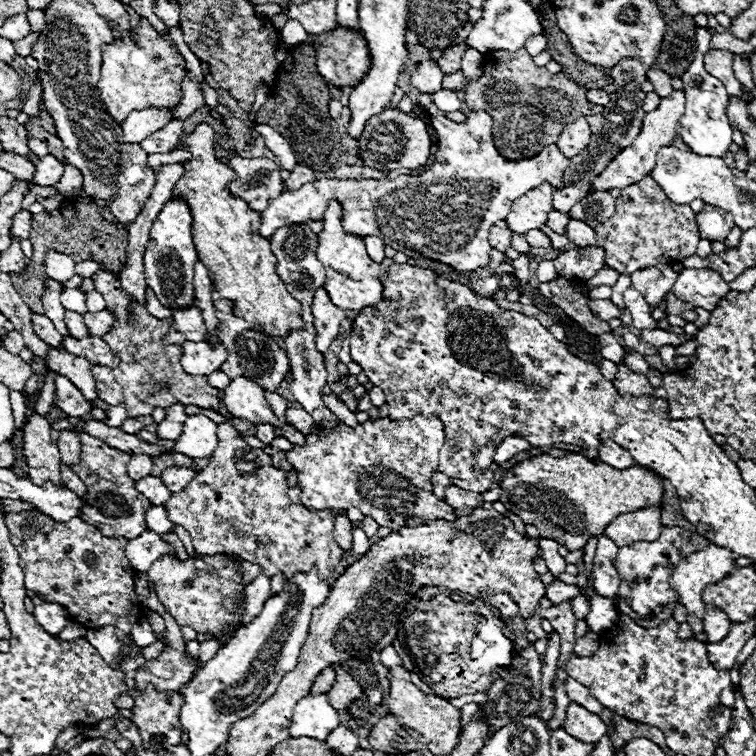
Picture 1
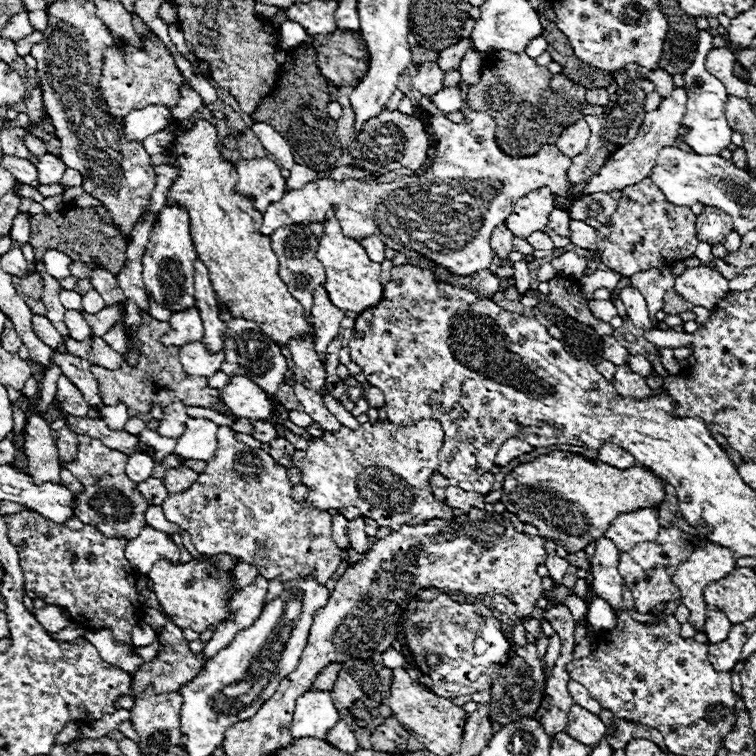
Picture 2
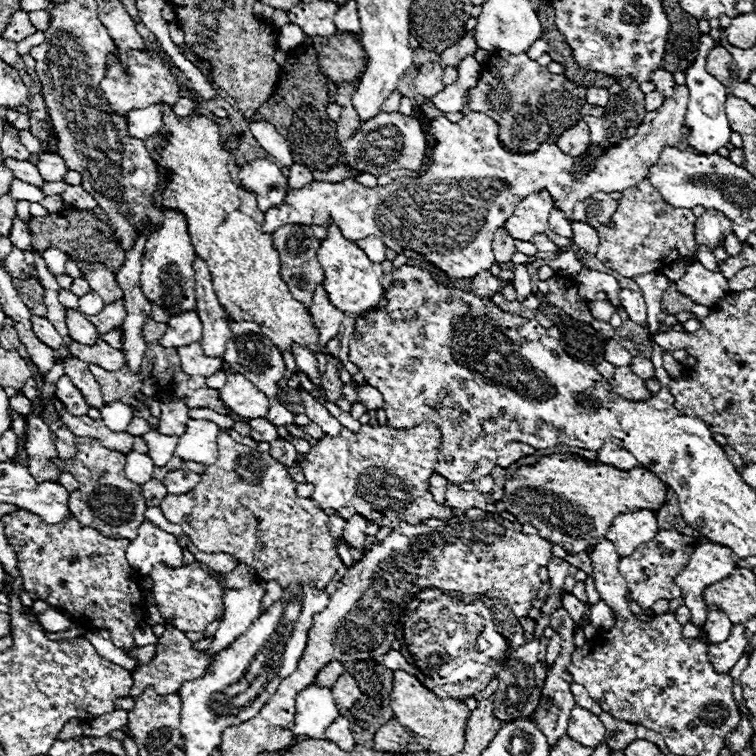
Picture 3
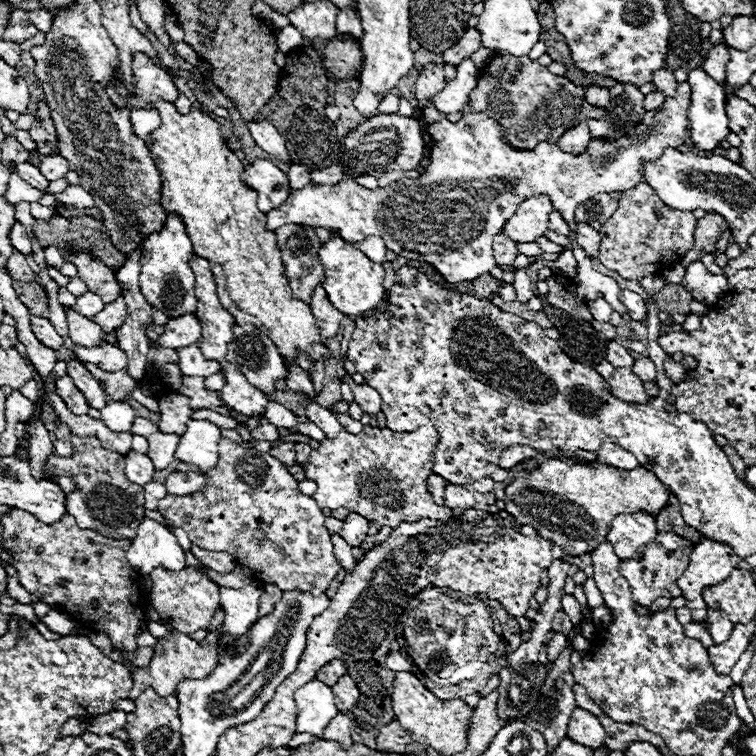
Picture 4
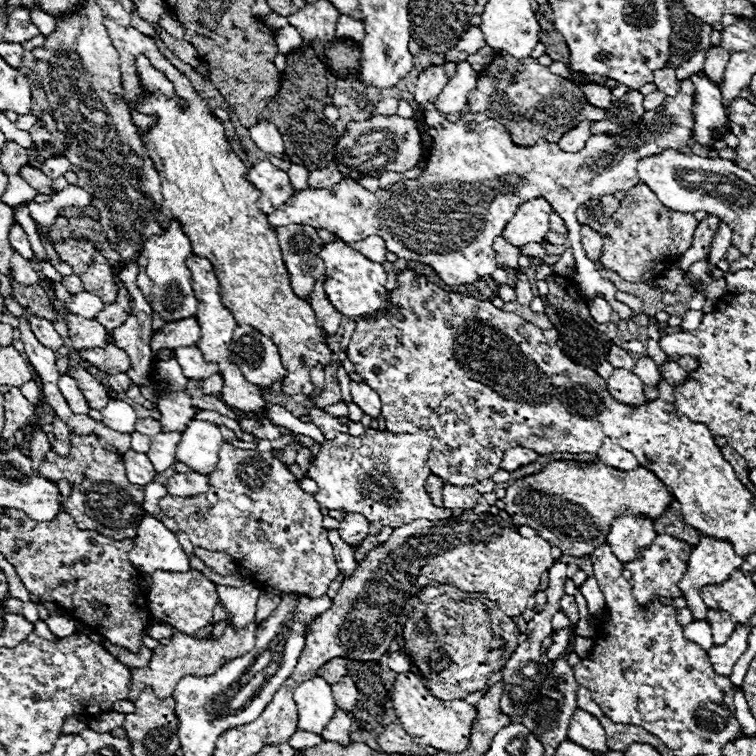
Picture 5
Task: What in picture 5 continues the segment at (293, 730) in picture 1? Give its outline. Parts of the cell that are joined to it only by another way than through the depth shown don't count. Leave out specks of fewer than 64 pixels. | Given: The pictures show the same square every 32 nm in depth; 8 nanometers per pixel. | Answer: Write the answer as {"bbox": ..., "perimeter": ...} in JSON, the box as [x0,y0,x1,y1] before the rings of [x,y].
{"bbox":[294,676,336,736],"perimeter":[[[314,676],[312,680],[308,680],[308,682],[300,684],[300,688],[296,688],[294,700],[298,706],[298,730],[320,736],[324,726],[336,714],[336,704],[334,704],[330,684],[326,684],[322,678]]]}

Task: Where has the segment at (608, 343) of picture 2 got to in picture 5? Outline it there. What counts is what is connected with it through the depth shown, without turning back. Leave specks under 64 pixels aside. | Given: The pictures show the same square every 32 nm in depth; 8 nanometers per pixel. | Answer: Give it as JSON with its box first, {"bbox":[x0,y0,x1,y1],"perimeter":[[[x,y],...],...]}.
{"bbox":[606,344,634,370],"perimeter":[[[612,344],[610,350],[608,350],[608,358],[606,358],[614,368],[628,368],[632,370],[634,368],[634,358],[628,354],[628,350]]]}

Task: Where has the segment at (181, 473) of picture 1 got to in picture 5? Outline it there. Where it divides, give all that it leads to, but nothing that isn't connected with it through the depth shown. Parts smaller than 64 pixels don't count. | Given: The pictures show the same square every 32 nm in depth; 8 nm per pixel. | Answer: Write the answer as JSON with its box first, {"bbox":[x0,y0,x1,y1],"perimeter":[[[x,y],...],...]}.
{"bbox":[166,472,208,496],"perimeter":[[[198,472],[174,474],[168,478],[166,488],[168,488],[168,494],[174,494],[174,496],[196,496],[208,490],[208,478]]]}

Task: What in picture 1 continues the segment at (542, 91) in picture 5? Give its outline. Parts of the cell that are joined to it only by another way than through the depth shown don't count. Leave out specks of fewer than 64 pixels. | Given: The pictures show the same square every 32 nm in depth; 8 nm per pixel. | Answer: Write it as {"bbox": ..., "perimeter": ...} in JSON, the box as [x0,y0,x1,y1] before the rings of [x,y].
{"bbox":[464,48,602,160],"perimeter":[[[520,48],[516,52],[506,52],[506,50],[486,52],[482,76],[478,80],[470,80],[464,86],[464,102],[470,110],[484,110],[492,116],[494,146],[508,160],[534,158],[544,146],[556,144],[560,128],[564,128],[564,124],[576,120],[576,116],[594,116],[594,114],[602,112],[602,108],[598,104],[588,102],[586,90],[582,86],[578,86],[574,80],[570,80],[564,72],[550,74],[544,66],[536,66],[532,56],[526,52],[526,48]]]}

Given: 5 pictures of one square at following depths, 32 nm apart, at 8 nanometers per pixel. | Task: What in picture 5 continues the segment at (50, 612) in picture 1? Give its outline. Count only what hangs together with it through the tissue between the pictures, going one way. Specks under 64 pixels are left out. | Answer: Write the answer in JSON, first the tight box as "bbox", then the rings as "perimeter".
{"bbox":[46,614,76,638],"perimeter":[[[50,614],[46,618],[46,624],[50,628],[50,632],[54,632],[58,638],[70,636],[76,632],[76,622],[70,616],[62,616],[62,614]]]}

